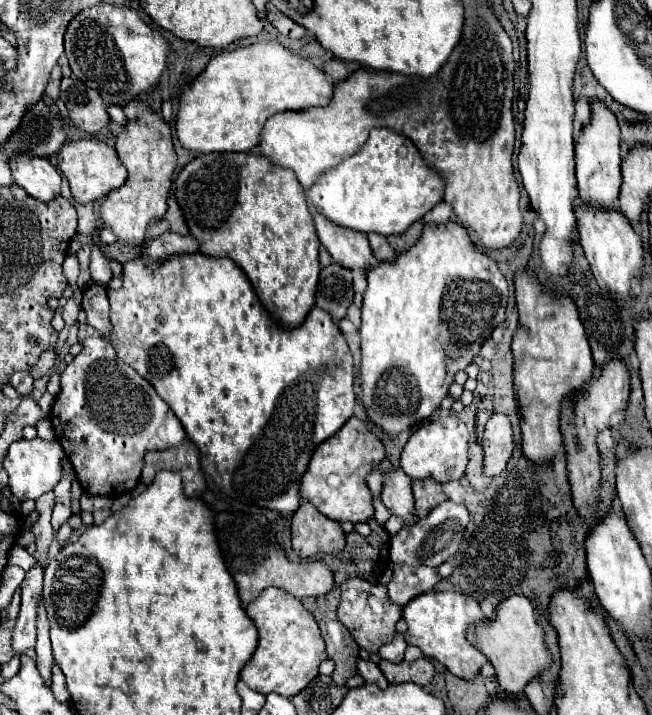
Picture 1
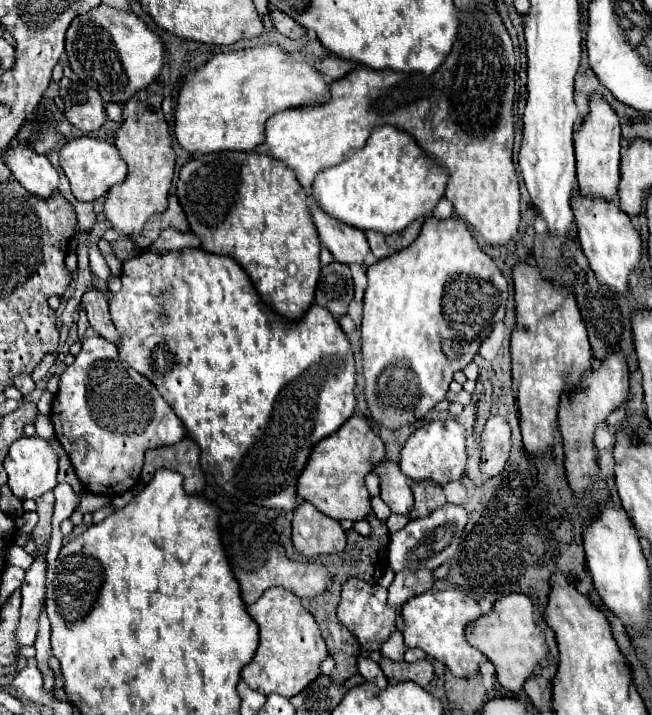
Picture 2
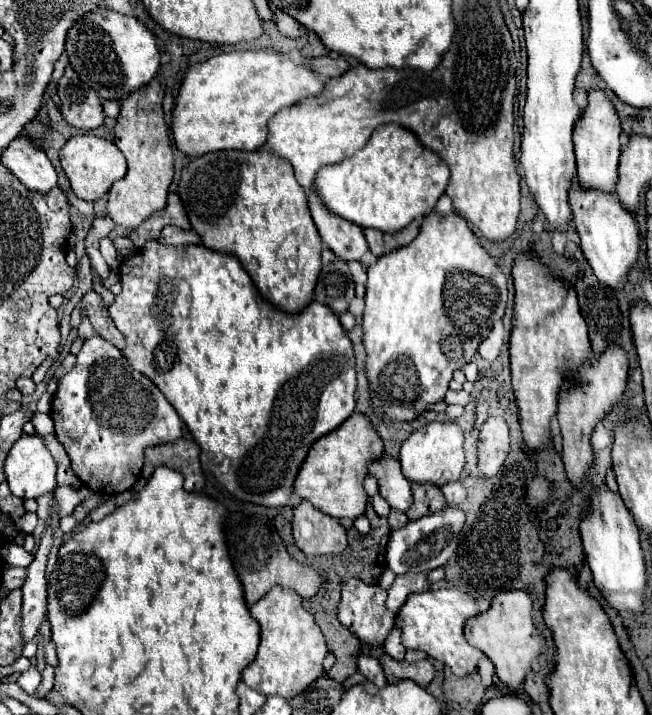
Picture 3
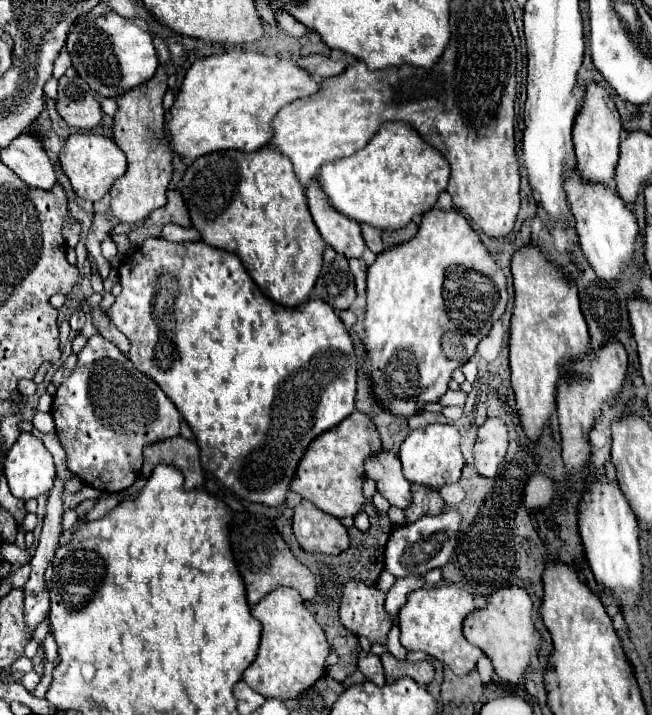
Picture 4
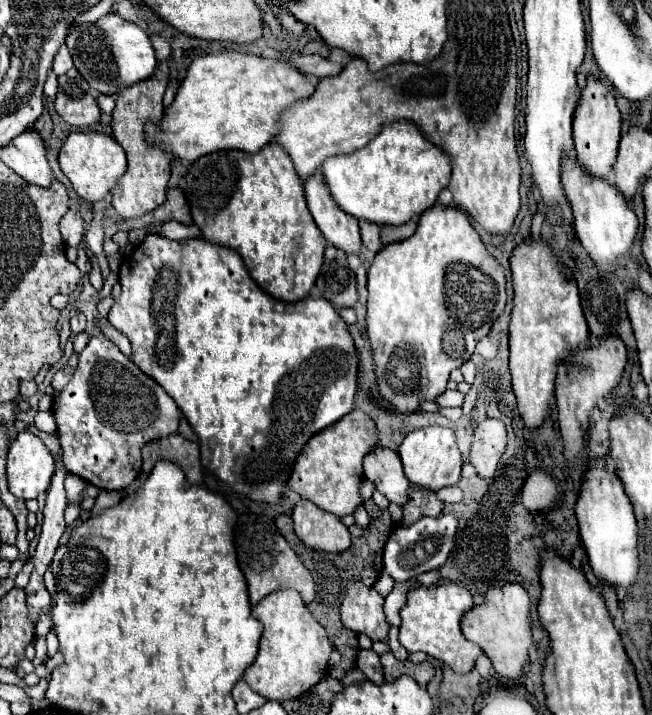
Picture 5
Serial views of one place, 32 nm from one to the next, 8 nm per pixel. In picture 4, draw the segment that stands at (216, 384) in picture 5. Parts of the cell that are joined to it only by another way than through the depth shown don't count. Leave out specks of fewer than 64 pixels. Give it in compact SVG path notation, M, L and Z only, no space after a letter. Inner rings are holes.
M148 238L136 252L132 252L118 268L122 294L116 298L112 308L108 310L110 320L114 326L128 338L130 350L128 360L134 364L136 370L152 378L162 392L176 404L182 418L188 422L190 430L194 432L198 446L202 450L202 468L206 472L212 472L228 490L232 490L236 496L266 504L266 506L280 506L286 502L286 496L290 492L290 482L296 474L296 468L308 448L308 444L318 438L322 432L336 428L344 418L348 418L354 412L354 396L356 396L356 356L352 348L352 340L348 336L348 330L344 328L342 320L334 314L330 304L322 300L308 300L306 304L290 310L280 304L274 304L272 300L264 298L260 288L250 280L248 272L244 270L238 256L232 252L216 250L204 242L188 242L188 244L172 244L164 238Z

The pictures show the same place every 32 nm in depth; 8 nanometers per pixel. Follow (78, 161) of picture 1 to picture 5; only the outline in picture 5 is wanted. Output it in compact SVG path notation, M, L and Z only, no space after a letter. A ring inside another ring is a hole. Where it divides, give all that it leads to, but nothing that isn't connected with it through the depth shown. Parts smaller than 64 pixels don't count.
M72 132L62 144L58 162L78 196L88 202L102 200L110 192L112 184L116 184L116 180L126 172L126 154L120 144L112 136L98 132Z

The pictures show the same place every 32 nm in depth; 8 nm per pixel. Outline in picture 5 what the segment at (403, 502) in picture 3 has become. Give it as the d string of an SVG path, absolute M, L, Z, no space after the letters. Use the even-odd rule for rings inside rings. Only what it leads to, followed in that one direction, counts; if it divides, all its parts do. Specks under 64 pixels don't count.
M378 446L364 458L364 476L376 484L390 502L404 506L408 502L410 482L402 472L402 462L398 452Z

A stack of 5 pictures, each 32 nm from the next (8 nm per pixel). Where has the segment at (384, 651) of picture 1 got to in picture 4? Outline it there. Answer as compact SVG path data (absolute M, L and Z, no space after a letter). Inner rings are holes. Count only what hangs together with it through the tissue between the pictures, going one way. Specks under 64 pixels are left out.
M392 626L388 640L386 640L386 648L394 658L398 658L398 660L406 658L406 648L400 644L400 628L398 626Z

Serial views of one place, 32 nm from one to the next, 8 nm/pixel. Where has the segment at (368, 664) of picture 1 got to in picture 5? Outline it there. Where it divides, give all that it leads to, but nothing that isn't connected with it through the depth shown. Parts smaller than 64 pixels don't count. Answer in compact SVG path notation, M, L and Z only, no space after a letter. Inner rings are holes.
M360 650L356 666L364 672L364 676L368 680L372 680L374 684L384 684L384 672L382 672L382 664L380 658L374 650Z

